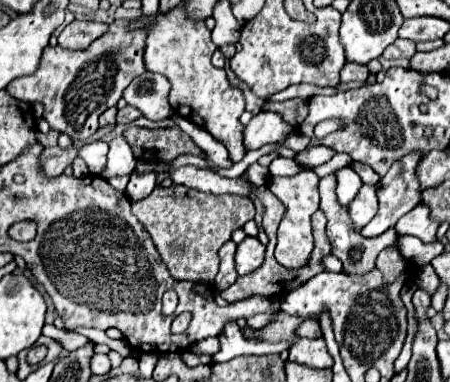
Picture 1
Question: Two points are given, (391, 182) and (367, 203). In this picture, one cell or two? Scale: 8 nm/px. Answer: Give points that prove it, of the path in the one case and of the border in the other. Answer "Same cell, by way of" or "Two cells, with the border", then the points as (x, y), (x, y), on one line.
Two cells, with the border (360, 232), (361, 228), (365, 227), (376, 216), (379, 207), (376, 185)

